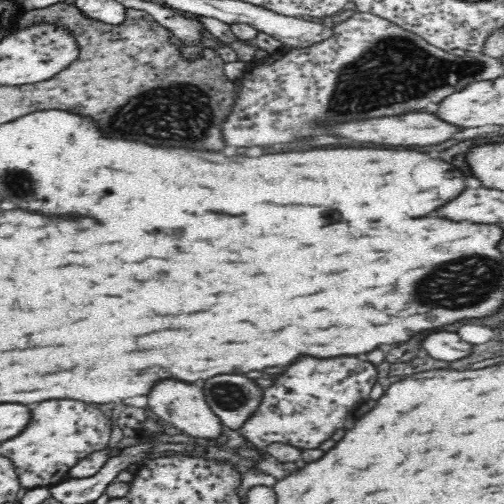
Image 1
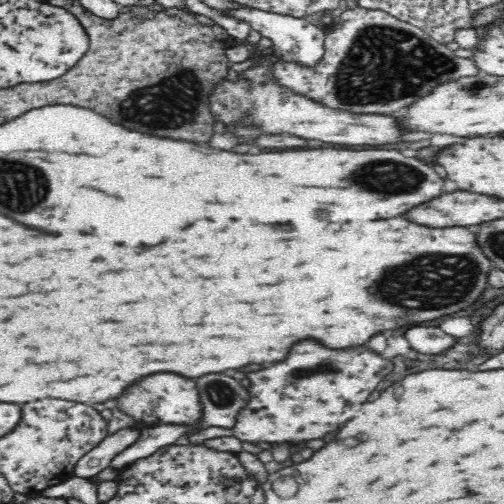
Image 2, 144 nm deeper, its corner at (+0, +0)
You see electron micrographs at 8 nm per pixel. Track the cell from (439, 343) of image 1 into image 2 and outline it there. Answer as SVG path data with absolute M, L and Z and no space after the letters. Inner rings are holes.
M416 326L406 332L406 340L410 346L422 354L442 354L456 344L456 338L442 332L440 328Z

